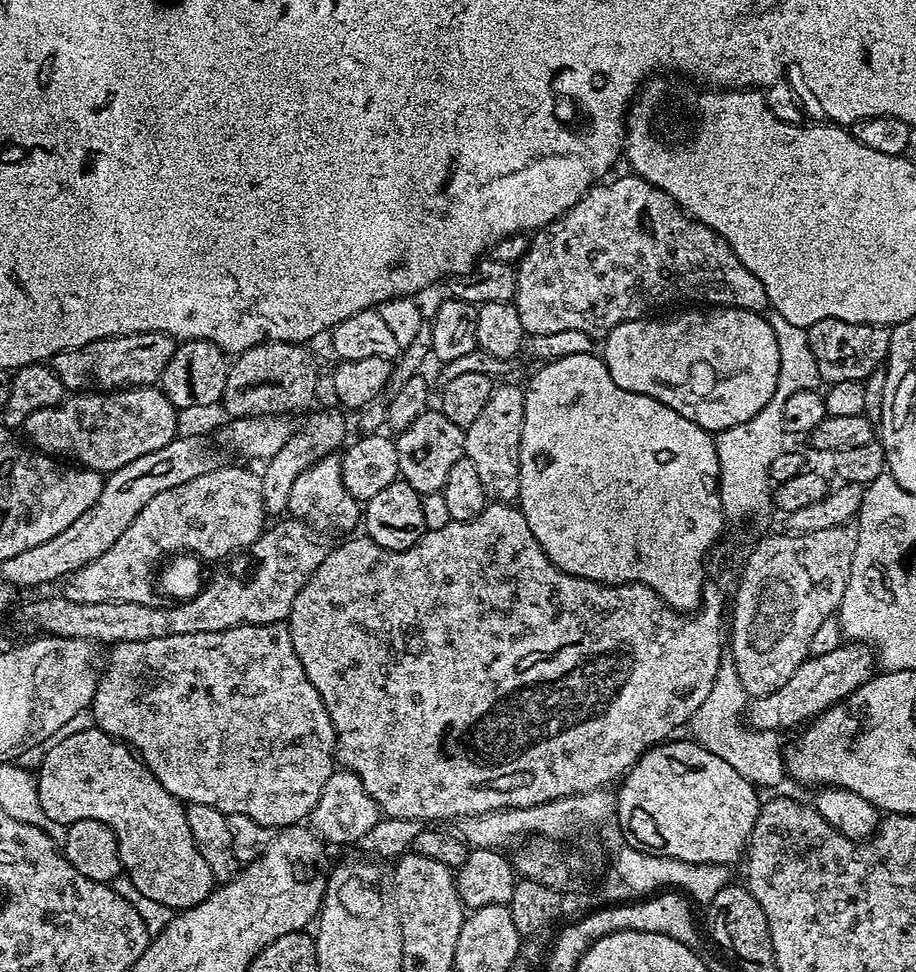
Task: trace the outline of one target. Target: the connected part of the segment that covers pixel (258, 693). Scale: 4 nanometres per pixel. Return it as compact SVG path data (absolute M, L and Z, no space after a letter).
M287 623L243 624L230 630L214 630L202 634L174 634L170 638L122 642L115 645L111 652L112 664L116 668L108 668L105 672L103 669L90 705L95 727L116 740L124 741L133 749L140 757L140 761L150 770L150 774L154 774L154 778L158 778L158 782L166 786L169 794L185 805L214 806L214 810L223 812L227 817L242 814L273 830L291 828L311 817L312 811L318 806L318 798L322 798L322 786L326 786L334 771L336 731L318 690L314 690L310 678L306 678L306 670L302 670L302 662L298 662L298 654L294 654L294 642L290 642Z

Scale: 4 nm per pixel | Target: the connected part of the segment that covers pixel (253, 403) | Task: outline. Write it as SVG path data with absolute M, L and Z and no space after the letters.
M265 340L263 344L239 353L231 361L222 408L229 412L228 416L245 417L279 414L293 414L308 408L316 396L316 368L308 357L307 347L298 344L287 344L284 340Z

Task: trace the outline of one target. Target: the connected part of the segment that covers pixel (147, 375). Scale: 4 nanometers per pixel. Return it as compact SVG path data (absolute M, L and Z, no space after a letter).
M135 332L125 336L108 336L86 346L62 350L50 358L50 366L58 374L69 393L117 392L119 388L151 388L159 385L162 370L174 358L177 341L165 332Z

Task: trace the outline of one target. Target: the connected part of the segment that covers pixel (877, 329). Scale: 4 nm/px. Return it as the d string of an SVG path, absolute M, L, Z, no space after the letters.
M822 318L822 322L814 322L814 326L806 329L810 351L814 353L814 362L818 362L818 374L825 385L838 382L863 382L867 376L874 374L888 359L890 332L879 324L859 324L858 322L842 322L838 318Z

